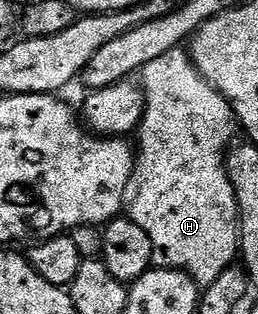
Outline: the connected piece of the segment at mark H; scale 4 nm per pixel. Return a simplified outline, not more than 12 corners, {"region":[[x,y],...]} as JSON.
{"region":[[184,48],[139,71],[130,217],[153,267],[237,261],[232,104]]}

